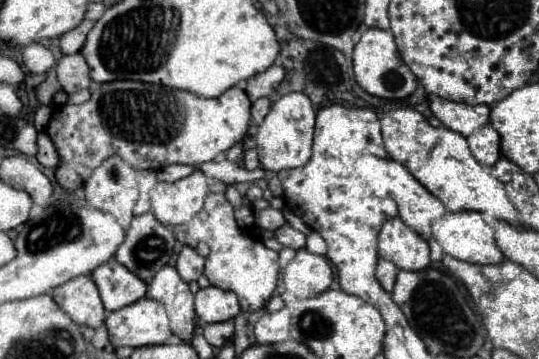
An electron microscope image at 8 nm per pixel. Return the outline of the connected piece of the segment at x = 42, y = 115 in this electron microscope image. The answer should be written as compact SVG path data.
M40 106L34 114L34 128L40 132L46 128L48 120L50 120L50 114L52 114L52 106Z

